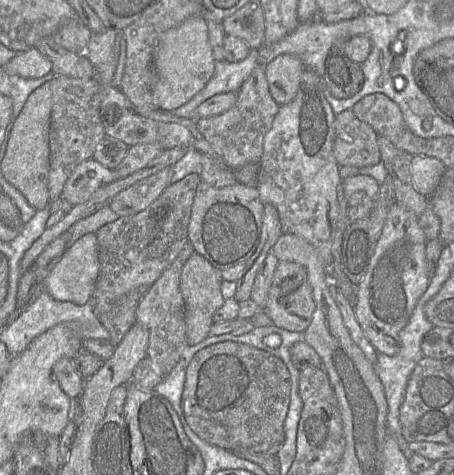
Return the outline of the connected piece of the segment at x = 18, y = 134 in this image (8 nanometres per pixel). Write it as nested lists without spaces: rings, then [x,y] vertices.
[[[47,81],[27,98],[21,112],[9,123],[6,132],[6,149],[1,161],[4,178],[19,190],[35,209],[45,208],[48,198],[47,179],[49,172],[49,126],[52,109],[51,82]]]

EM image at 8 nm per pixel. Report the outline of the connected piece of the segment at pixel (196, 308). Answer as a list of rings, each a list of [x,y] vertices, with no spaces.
[[[197,252],[184,264],[180,276],[180,290],[185,302],[186,338],[189,346],[196,345],[210,336],[213,316],[225,301],[221,292],[222,281],[222,271]]]

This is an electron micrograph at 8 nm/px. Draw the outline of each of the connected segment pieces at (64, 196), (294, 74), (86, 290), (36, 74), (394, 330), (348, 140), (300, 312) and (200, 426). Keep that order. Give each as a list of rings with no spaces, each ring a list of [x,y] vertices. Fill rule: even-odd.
[[[94,159],[80,163],[66,180],[61,196],[61,203],[69,202],[72,206],[86,203],[103,185],[116,181],[116,173]]]
[[[281,54],[265,67],[270,93],[279,105],[288,104],[297,94],[305,66],[292,54]]]
[[[96,233],[80,237],[67,248],[60,261],[44,279],[42,288],[58,301],[87,304],[91,299],[99,274],[99,244]]]
[[[33,47],[26,51],[18,52],[4,66],[4,71],[11,76],[38,79],[51,73],[52,64]]]
[[[395,202],[388,211],[367,272],[355,292],[356,318],[378,353],[394,356],[400,351],[400,332],[428,288],[426,243],[419,217]]]
[[[345,110],[336,115],[334,130],[335,140],[333,144],[333,154],[339,166],[365,169],[381,162],[377,133],[369,124],[360,121],[352,110]]]
[[[279,262],[274,271],[264,308],[273,325],[288,331],[303,333],[311,323],[314,310],[315,302],[306,268],[296,262]]]
[[[225,341],[205,347],[194,355],[186,370],[186,379],[182,393],[182,408],[185,419],[190,428],[201,439],[208,442],[209,444],[215,445],[225,450],[245,449],[257,453],[277,454],[285,439],[284,422],[288,413],[290,393],[291,377],[287,367],[281,359],[270,354],[269,352],[260,350],[244,343]]]

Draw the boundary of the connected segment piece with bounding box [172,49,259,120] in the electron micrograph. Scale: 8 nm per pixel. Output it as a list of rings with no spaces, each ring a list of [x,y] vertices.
[[[257,50],[240,62],[229,62],[226,59],[215,62],[215,70],[205,87],[195,94],[188,102],[172,111],[178,117],[195,118],[196,109],[214,95],[237,92],[244,81],[258,67]]]

